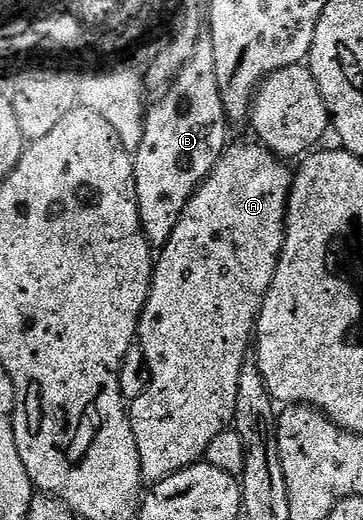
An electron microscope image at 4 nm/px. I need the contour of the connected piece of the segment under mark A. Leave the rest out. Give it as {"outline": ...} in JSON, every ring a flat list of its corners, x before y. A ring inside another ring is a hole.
{"outline":[[253,143,254,145,234,145,231,144,227,148,226,152,222,154,222,158,216,163,216,167,213,171,206,176,205,179,198,184,198,190,196,190,189,201,187,201,185,207,182,209,182,213,178,216,178,222,176,227,172,231,172,235,167,239,165,245,161,246,160,252,162,254,157,254,155,263,154,263,154,277,150,280,150,294,146,300,146,306,142,311,142,318,138,324,138,336,136,338,137,344,141,346,143,351,143,359,146,361,146,366,149,369,149,381,147,383,147,389,139,395,138,398,132,401,132,404,128,409,128,420,130,426,132,427,132,435,136,437,136,451,140,455,140,467,142,468,142,479,146,483,157,483,163,481,165,477,170,477,176,471,181,469,186,469,189,465,199,464,205,458,206,448,208,443,212,443,212,439,216,439,216,435,220,435,220,431,224,431,234,420,234,412,236,411,236,387,240,381,240,367,246,356,248,356,248,349,246,347,251,346,252,338,256,333,256,322,258,319,258,313,262,310,262,301,266,298,266,292,268,287,272,283,274,278,274,271,278,266,278,256,282,252,282,239,285,233,285,222,286,222,286,196,289,193,290,182,292,180,292,169,289,169,287,162,285,160,279,159,266,148,265,145,261,143]]}

